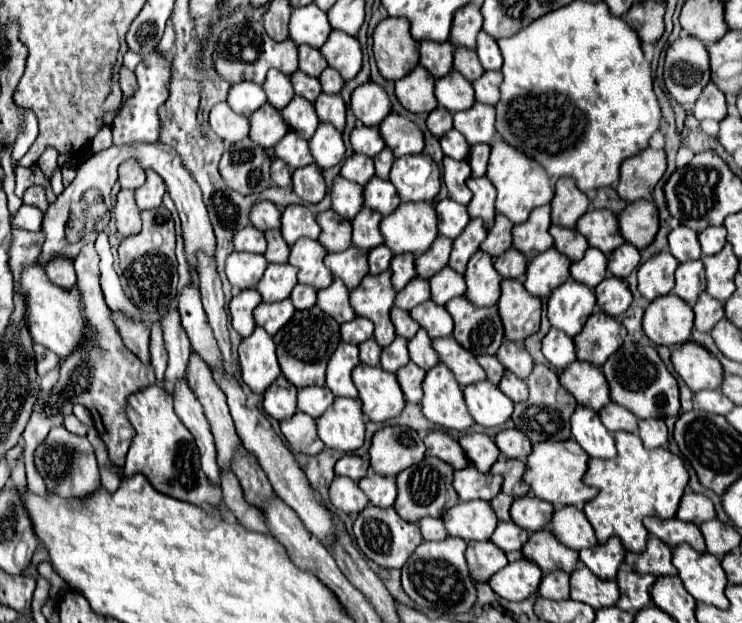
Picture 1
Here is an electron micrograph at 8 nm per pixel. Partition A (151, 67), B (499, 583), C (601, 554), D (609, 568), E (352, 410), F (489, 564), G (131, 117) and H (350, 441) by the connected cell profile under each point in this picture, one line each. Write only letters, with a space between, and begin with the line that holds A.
A G
B
C D
E H
F

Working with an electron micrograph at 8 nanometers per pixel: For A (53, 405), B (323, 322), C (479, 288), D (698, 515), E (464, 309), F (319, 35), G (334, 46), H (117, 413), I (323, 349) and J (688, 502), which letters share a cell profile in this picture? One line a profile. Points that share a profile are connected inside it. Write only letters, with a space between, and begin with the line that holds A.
A H
B I
C
D J
E
F
G

